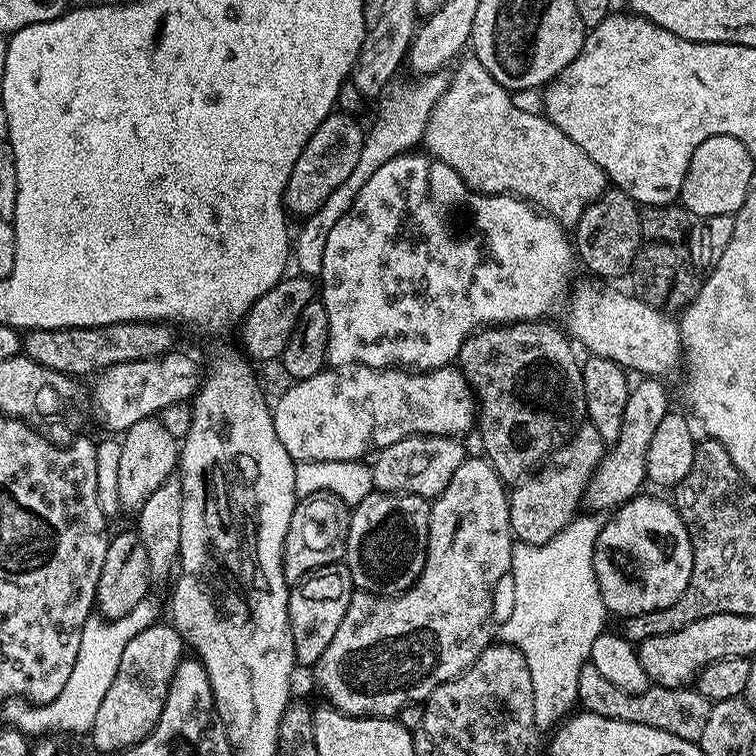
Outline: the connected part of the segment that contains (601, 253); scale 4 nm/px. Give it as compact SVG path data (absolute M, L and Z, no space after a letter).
M615 186L609 187L584 208L574 229L574 251L579 263L589 268L591 275L616 282L619 276L627 277L640 245L640 214L642 208L630 194Z

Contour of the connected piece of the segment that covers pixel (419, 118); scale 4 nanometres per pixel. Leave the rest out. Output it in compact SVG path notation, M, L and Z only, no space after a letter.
M440 74L425 75L423 78L413 79L413 84L398 84L392 82L388 84L386 91L383 93L384 109L380 112L380 120L376 120L367 129L362 146L362 154L358 154L358 163L354 165L354 171L343 180L338 190L322 202L322 206L313 216L307 217L300 228L300 233L294 236L294 264L296 264L301 273L309 278L318 278L322 274L322 257L326 250L326 237L330 230L334 230L334 225L346 210L358 198L358 190L366 186L370 174L378 170L378 166L386 166L390 158L403 156L405 152L415 149L423 141L424 131L428 115L431 114L433 106L444 93L446 87L445 77Z

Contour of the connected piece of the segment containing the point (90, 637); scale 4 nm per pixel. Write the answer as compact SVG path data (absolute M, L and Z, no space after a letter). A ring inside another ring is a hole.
M152 598L138 602L138 606L130 610L130 614L117 620L106 620L96 614L89 616L78 642L78 662L74 662L74 670L71 671L66 686L62 686L62 694L58 694L54 702L45 704L31 704L23 698L8 700L2 706L3 723L29 738L40 738L45 733L60 734L56 732L91 733L98 706L102 706L102 698L106 698L106 690L110 690L110 682L114 682L114 674L118 674L118 662L122 662L127 644L160 619L160 608Z

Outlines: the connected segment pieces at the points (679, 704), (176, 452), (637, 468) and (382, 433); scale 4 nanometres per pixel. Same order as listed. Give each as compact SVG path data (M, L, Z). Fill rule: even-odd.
M589 662L582 666L582 672L578 674L578 704L586 712L602 714L606 718L618 718L626 722L638 722L646 726L654 726L658 730L666 730L683 740L698 742L702 738L702 730L705 729L713 701L705 698L692 686L683 688L657 688L650 686L640 696L631 696L622 690L618 690L618 686L613 686L610 682L606 682L606 678L602 678L602 674L598 674L598 670L594 670L594 666Z
M149 418L130 426L123 433L122 459L118 465L118 498L119 507L138 510L162 486L162 482L173 479L180 458L180 444L171 436L170 430L160 424L159 419Z
M656 378L637 379L630 387L626 399L625 413L622 414L621 432L615 443L605 451L602 462L594 470L590 482L584 491L582 501L585 509L593 512L607 513L621 504L641 495L648 475L646 474L646 450L650 450L650 442L654 438L654 429L660 425L662 418L670 410L668 392L661 381Z
M351 364L345 368L325 367L323 372L314 374L314 378L297 380L289 383L289 388L277 398L276 404L272 408L274 418L274 434L278 434L278 442L286 446L286 454L297 462L306 460L364 460L369 454L375 453L381 448L390 446L399 440L405 440L408 436L451 436L453 438L463 437L463 432L473 431L478 420L478 409L476 398L472 395L472 388L468 385L467 375L463 371L459 372L456 366L447 368L436 368L433 372L418 372L415 370L401 370L398 368L371 368L361 364Z

